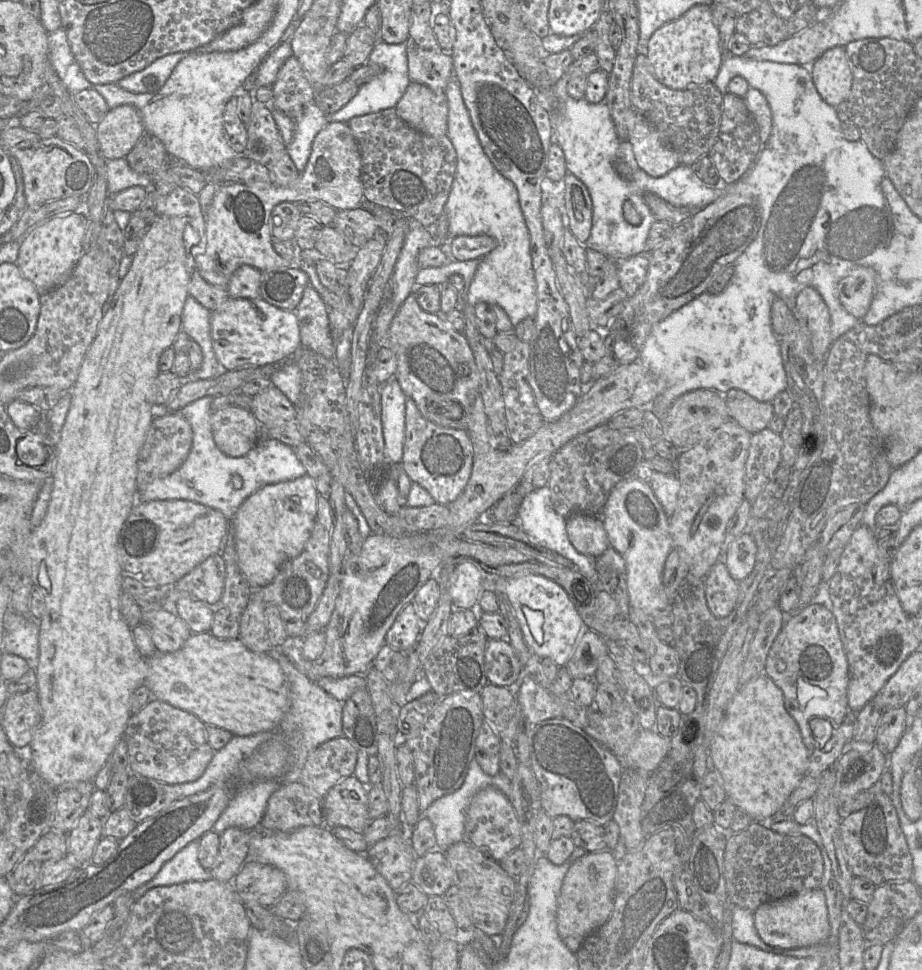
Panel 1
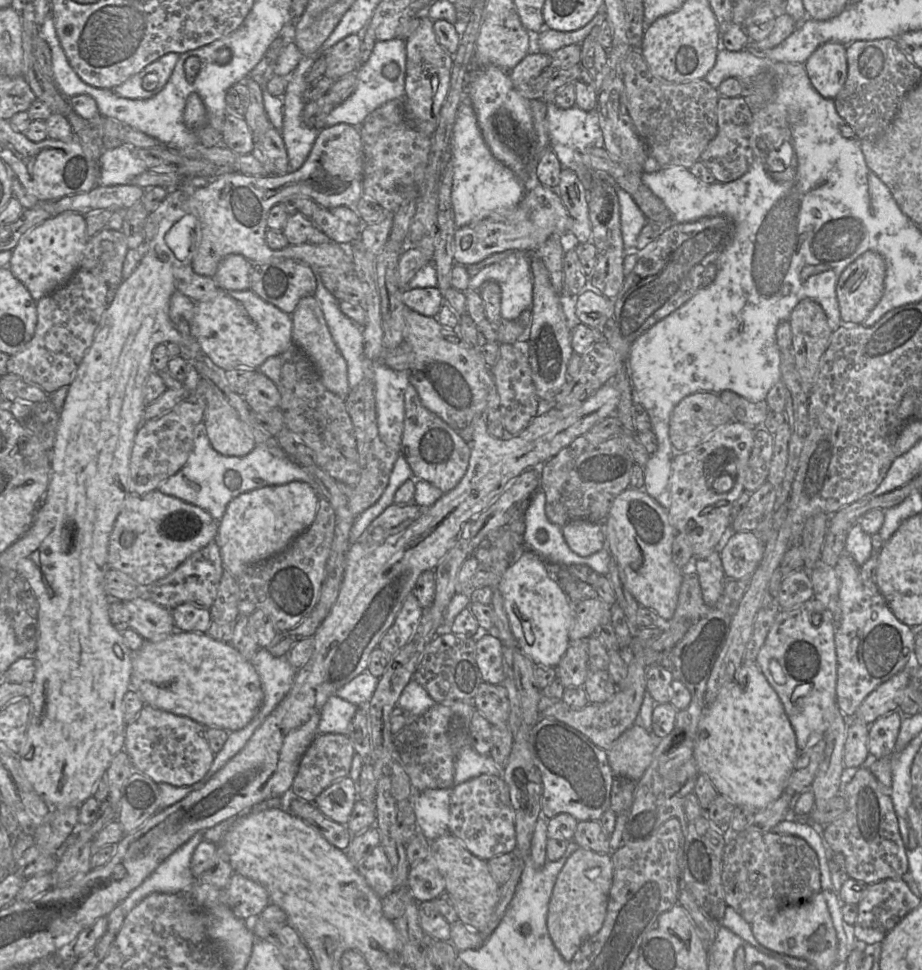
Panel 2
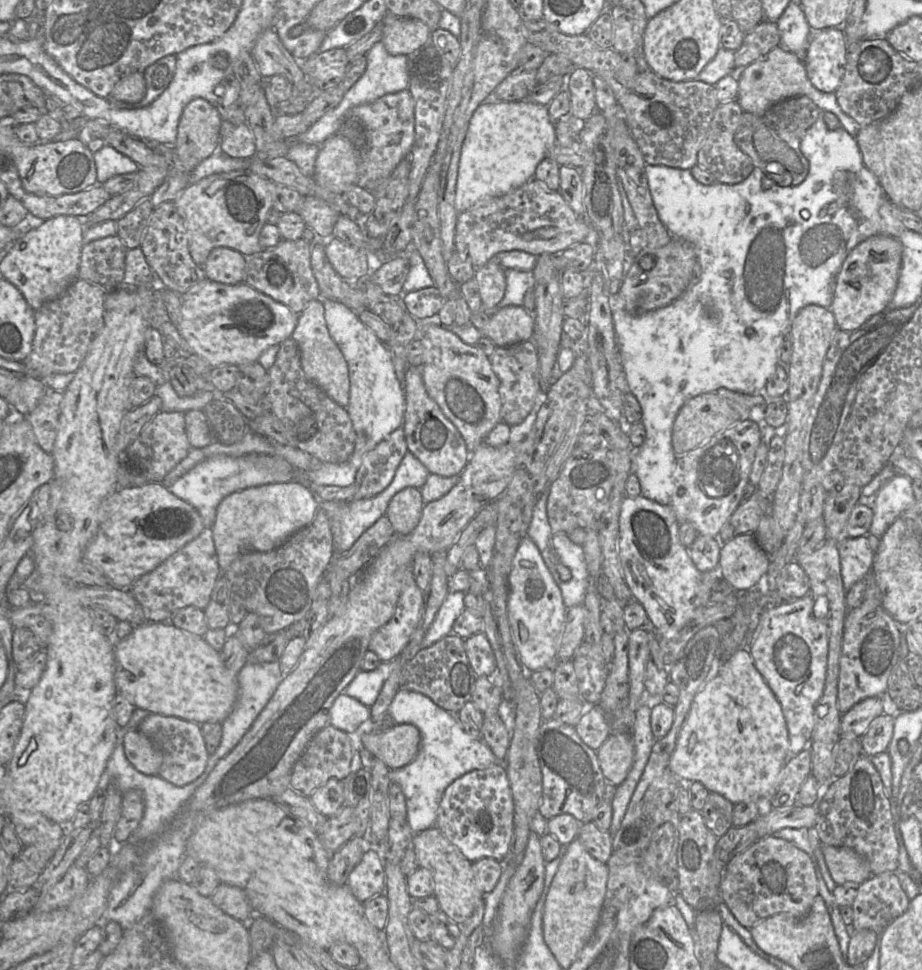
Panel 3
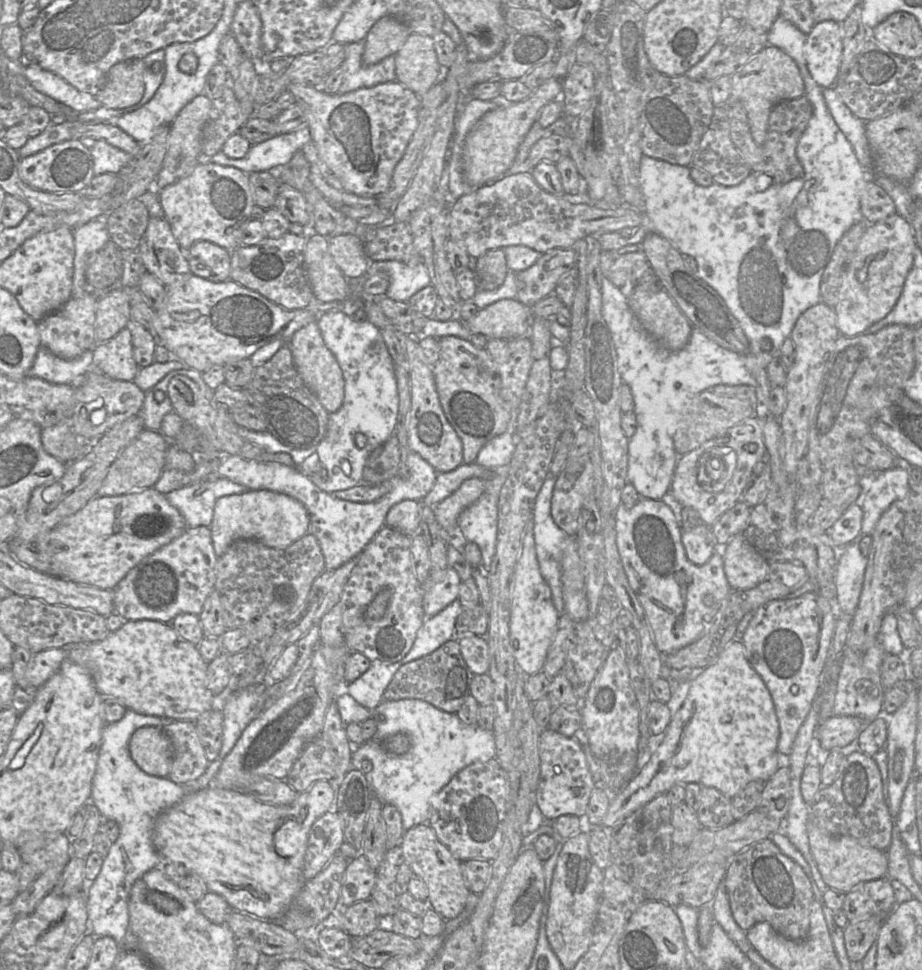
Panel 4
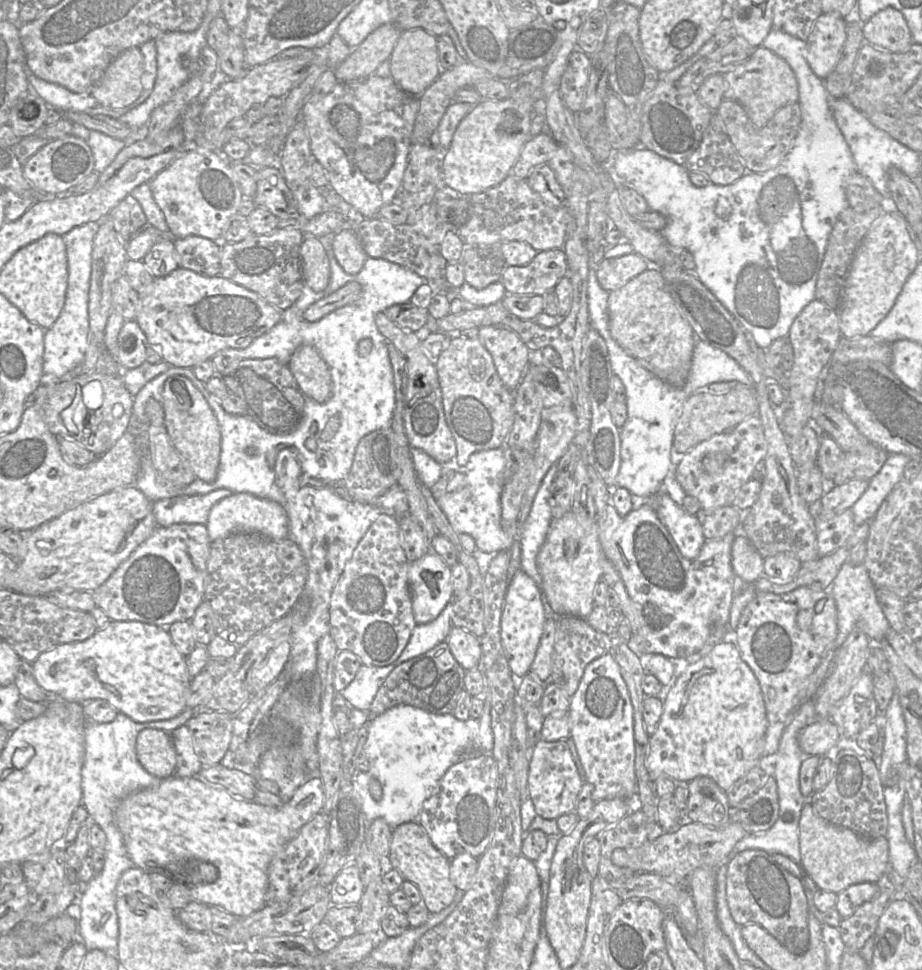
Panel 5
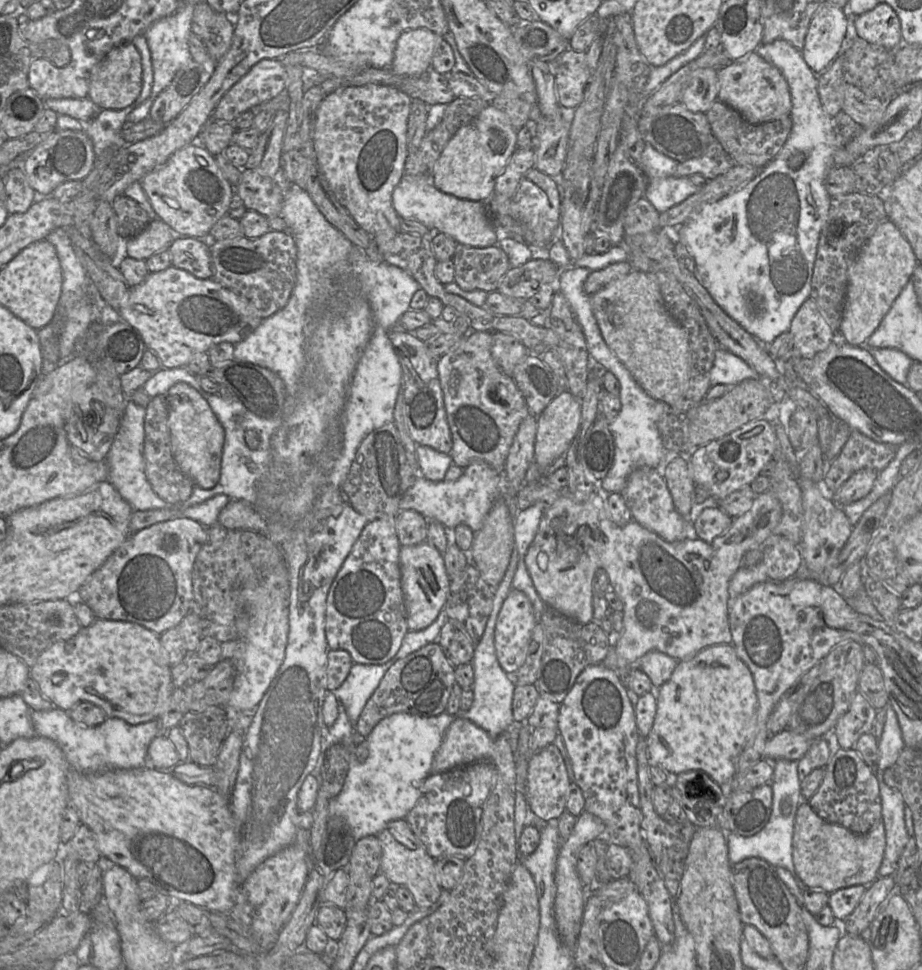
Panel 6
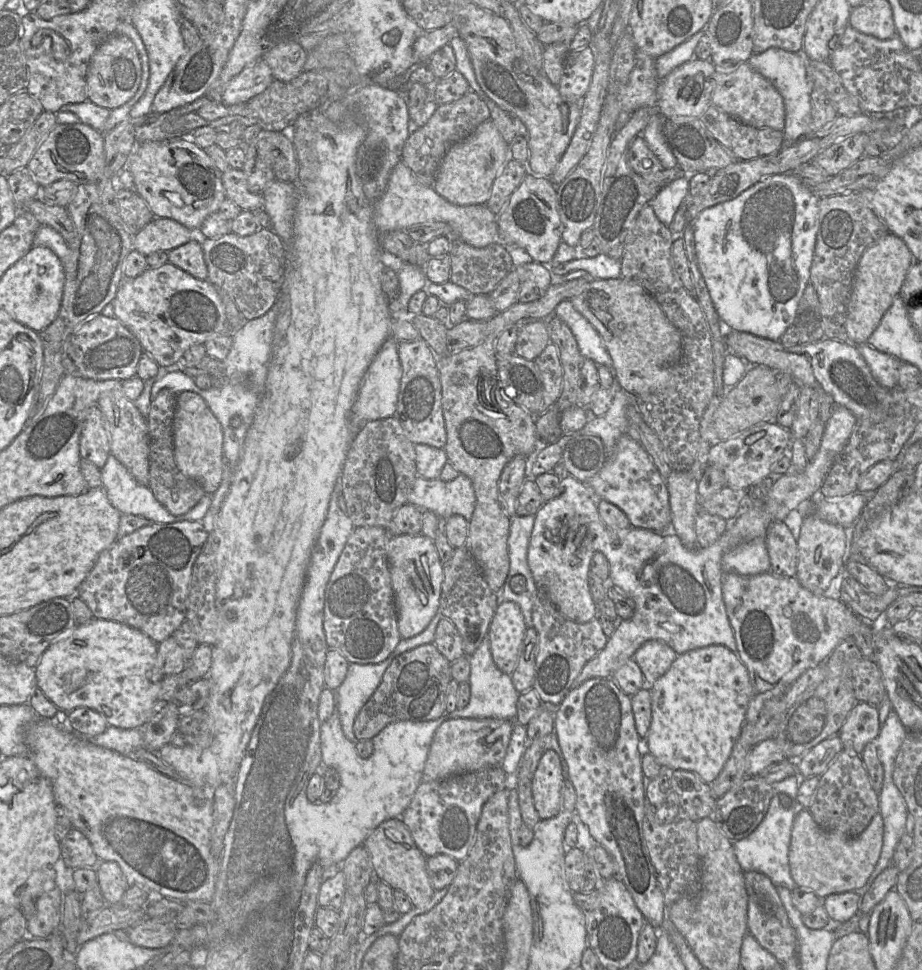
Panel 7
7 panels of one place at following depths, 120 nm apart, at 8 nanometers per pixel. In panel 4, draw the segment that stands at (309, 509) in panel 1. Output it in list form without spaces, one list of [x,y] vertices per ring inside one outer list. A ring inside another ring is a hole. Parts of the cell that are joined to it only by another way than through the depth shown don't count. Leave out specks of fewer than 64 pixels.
[[[248,489],[217,499],[209,529],[219,558],[238,539],[252,539],[270,548],[284,549],[308,533],[309,522],[307,510],[297,500],[273,491]]]

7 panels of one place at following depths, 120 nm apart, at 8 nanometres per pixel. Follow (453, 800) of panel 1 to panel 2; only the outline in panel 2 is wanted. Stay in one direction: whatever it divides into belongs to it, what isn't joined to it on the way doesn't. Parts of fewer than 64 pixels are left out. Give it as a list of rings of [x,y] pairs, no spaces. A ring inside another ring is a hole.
[[[470,745],[462,748],[455,762],[453,785],[483,774],[502,777],[503,768],[490,755],[480,755]],[[453,787],[414,791],[411,797],[418,830],[430,841],[449,833]]]

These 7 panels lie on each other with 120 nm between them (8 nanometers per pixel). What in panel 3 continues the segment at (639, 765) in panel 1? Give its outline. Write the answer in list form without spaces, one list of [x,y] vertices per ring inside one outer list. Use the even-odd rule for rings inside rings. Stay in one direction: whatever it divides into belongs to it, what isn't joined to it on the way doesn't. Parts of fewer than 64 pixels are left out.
[[[611,733],[596,751],[604,778],[618,786],[627,777],[634,761],[634,744],[631,733]]]

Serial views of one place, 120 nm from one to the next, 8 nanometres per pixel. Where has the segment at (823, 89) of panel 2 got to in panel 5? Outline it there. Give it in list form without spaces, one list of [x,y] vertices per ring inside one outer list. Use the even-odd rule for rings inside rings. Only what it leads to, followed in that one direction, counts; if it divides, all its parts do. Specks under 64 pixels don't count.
[[[821,13],[806,40],[806,60],[811,70],[825,80],[835,67],[846,38],[846,22],[838,14]]]

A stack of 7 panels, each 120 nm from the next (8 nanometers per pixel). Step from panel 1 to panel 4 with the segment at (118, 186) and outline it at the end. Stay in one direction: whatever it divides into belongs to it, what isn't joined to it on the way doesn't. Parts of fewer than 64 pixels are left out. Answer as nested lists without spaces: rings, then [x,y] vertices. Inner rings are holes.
[[[96,140],[89,149],[93,160],[94,175],[107,173],[118,174],[120,170],[134,161],[134,157],[105,141]]]

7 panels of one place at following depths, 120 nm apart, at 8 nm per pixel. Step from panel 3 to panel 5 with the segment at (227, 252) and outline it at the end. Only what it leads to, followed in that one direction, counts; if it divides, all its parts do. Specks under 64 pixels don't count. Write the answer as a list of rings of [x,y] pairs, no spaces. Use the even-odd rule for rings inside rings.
[[[200,236],[173,239],[178,254],[179,266],[199,275],[220,275],[219,243]]]

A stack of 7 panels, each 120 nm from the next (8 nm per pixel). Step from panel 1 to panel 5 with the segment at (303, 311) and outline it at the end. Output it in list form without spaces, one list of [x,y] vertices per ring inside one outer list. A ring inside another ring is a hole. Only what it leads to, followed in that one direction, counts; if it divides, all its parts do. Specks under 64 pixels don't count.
[[[299,347],[288,364],[301,392],[305,397],[322,404],[332,395],[330,369],[316,348]]]

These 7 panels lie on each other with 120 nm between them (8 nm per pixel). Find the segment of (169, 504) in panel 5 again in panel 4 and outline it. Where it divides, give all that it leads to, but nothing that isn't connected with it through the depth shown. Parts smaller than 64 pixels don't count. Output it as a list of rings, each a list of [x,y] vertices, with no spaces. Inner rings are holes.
[[[211,473],[165,496],[168,502],[181,513],[188,527],[209,527],[217,499],[246,490],[248,489],[241,484]]]

